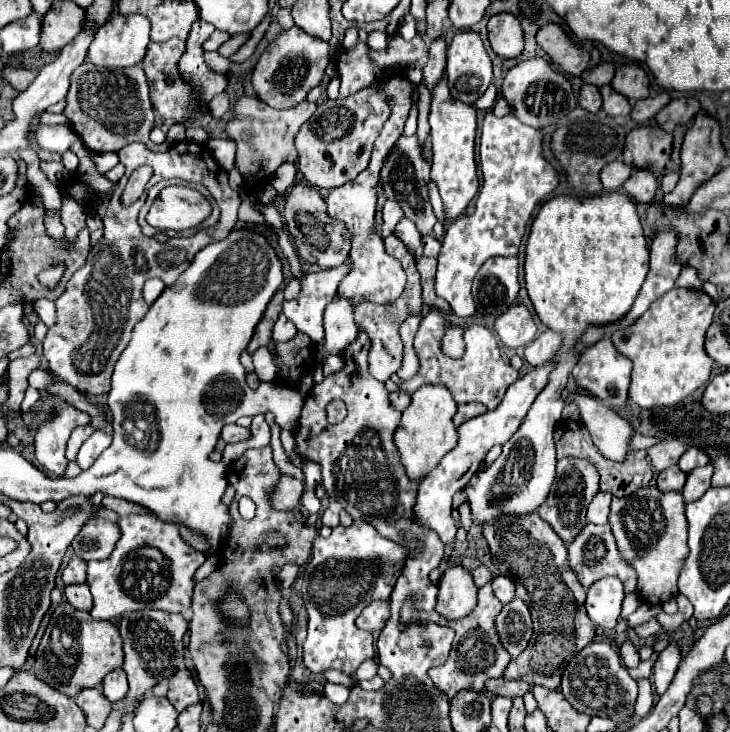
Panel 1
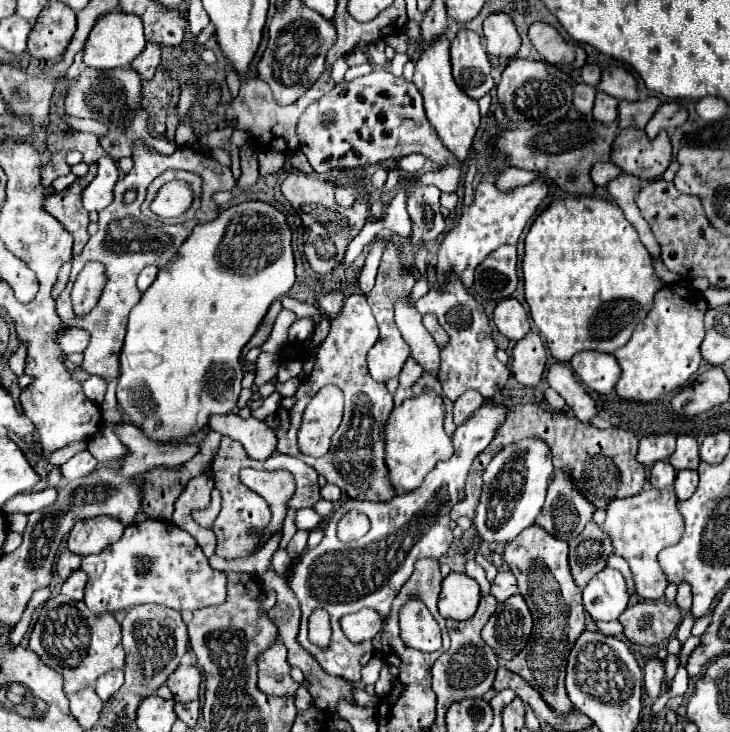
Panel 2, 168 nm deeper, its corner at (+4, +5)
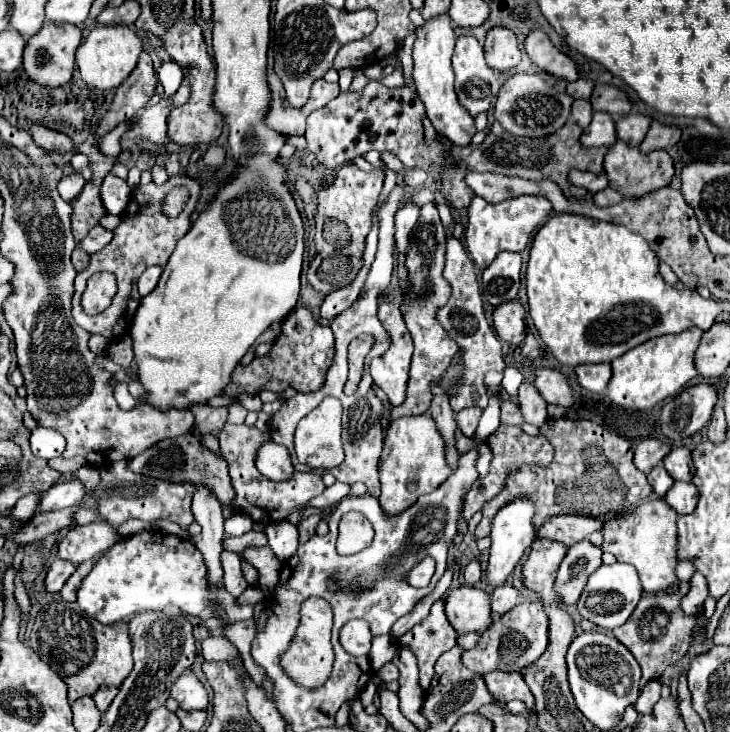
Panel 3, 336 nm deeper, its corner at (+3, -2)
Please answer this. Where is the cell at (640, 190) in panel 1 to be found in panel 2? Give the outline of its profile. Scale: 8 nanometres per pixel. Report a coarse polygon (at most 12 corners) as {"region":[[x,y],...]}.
{"region":[[619,175],[607,193],[619,205],[653,259],[661,249],[651,227],[635,207],[639,179]]}

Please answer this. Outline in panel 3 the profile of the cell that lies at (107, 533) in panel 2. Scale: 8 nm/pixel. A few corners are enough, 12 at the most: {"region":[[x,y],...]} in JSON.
{"region":[[108,522],[74,526],[58,556],[76,566],[106,552],[122,536]]}

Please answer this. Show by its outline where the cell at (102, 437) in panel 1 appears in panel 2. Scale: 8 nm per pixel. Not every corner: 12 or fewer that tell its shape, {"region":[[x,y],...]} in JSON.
{"region":[[81,451],[61,473],[67,481],[89,475],[97,467],[89,451]]}

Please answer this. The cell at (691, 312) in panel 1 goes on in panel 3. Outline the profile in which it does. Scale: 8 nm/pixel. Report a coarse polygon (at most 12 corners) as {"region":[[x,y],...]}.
{"region":[[700,328],[612,360],[608,398],[650,410],[698,376]]}

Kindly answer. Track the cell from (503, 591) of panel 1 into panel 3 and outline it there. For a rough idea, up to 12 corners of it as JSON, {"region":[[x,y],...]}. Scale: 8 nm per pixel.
{"region":[[512,584],[492,590],[492,610],[502,616],[518,604],[518,590]]}

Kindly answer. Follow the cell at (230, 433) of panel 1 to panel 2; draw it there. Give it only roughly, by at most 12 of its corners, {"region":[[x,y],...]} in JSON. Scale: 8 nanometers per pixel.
{"region":[[211,415],[209,429],[237,439],[247,455],[269,459],[275,431],[255,417]]}

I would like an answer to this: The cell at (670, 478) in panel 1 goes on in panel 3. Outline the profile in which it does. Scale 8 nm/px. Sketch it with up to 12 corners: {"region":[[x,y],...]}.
{"region":[[660,464],[648,474],[658,496],[666,496],[674,480]]}

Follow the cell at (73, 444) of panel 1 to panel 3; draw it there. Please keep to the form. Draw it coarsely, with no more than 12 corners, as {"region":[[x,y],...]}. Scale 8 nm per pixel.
{"region":[[84,456],[54,458],[48,464],[60,474],[72,474],[86,466]]}

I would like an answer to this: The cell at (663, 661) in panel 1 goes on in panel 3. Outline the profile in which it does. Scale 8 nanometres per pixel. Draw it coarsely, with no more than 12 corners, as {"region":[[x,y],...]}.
{"region":[[660,680],[642,688],[634,706],[638,714],[648,714],[660,700]]}

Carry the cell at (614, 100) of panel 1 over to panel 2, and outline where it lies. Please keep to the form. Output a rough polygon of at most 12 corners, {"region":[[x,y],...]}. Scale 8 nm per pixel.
{"region":[[597,93],[593,119],[611,125],[617,121],[617,99]]}

